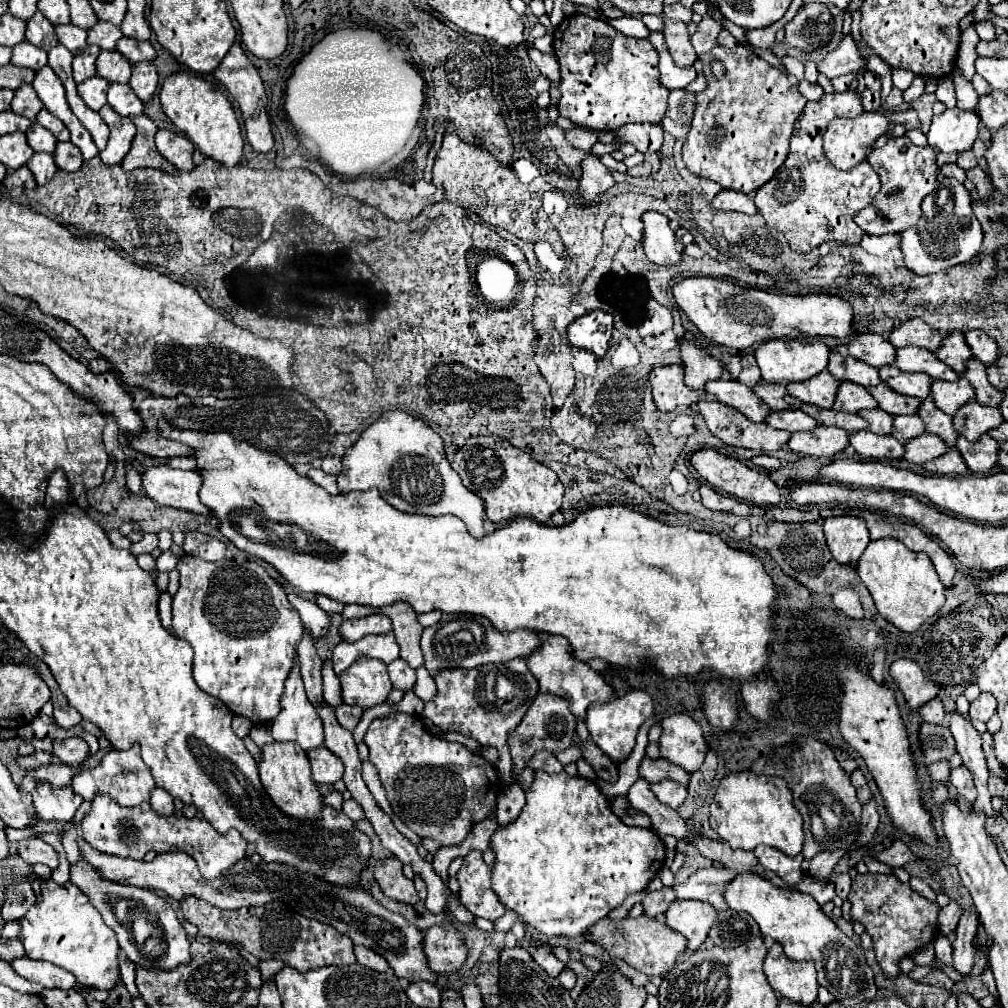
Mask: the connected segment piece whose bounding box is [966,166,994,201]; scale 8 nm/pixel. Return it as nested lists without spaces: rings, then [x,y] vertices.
[[[979,167],[966,172],[967,178],[975,183],[979,197],[984,201],[992,199],[994,187],[988,175]]]

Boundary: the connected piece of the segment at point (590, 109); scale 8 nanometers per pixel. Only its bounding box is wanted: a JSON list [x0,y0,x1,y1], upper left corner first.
[553,15,669,131]

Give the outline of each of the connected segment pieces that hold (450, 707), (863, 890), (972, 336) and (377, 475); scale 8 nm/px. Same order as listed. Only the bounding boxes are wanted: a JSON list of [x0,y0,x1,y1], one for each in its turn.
[[423,657,539,785],[849,873,939,981],[965,329,997,365],[337,411,485,539]]

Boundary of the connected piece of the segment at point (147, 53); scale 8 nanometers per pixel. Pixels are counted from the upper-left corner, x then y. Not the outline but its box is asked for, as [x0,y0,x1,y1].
[117,37,155,63]

